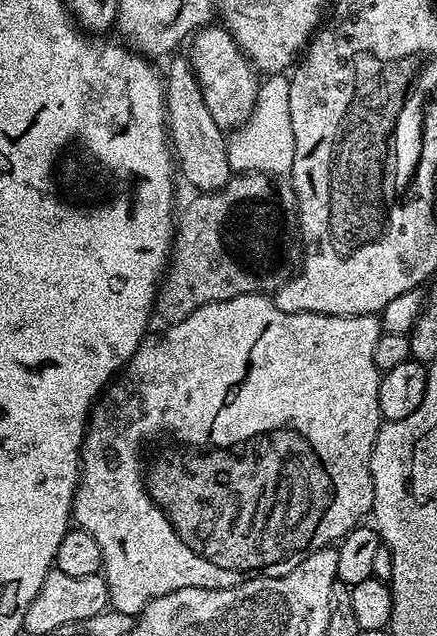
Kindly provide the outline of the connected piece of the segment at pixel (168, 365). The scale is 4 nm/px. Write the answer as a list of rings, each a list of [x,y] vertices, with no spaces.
[[[248,293],[247,295],[239,295],[235,299],[207,303],[196,309],[191,315],[187,315],[187,319],[172,322],[166,329],[169,329],[166,333],[161,333],[158,337],[150,336],[142,341],[140,347],[135,351],[135,355],[126,363],[119,376],[110,381],[105,386],[101,396],[97,398],[89,415],[85,439],[81,443],[79,476],[77,490],[73,496],[73,512],[71,514],[72,520],[79,528],[87,531],[87,535],[91,535],[91,539],[95,539],[95,543],[99,543],[101,567],[109,588],[110,606],[118,609],[123,615],[131,615],[134,618],[140,615],[147,607],[147,603],[151,603],[156,597],[162,597],[171,591],[179,591],[183,587],[230,589],[256,577],[282,577],[295,571],[295,567],[299,567],[299,563],[303,563],[303,559],[307,559],[309,553],[313,553],[316,549],[330,548],[334,543],[340,542],[342,537],[346,537],[351,530],[357,528],[370,516],[373,507],[373,476],[369,470],[369,460],[371,459],[371,451],[375,447],[375,439],[383,424],[383,418],[379,411],[379,387],[381,386],[382,374],[378,373],[373,362],[375,343],[383,330],[380,320],[376,316],[336,317],[326,313],[288,313],[287,311],[279,311],[272,296],[264,293]]]

